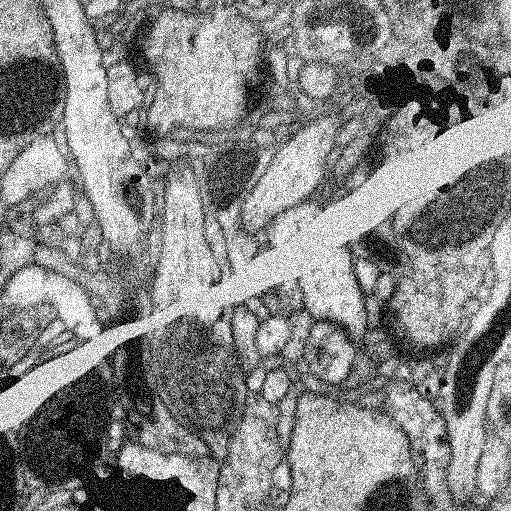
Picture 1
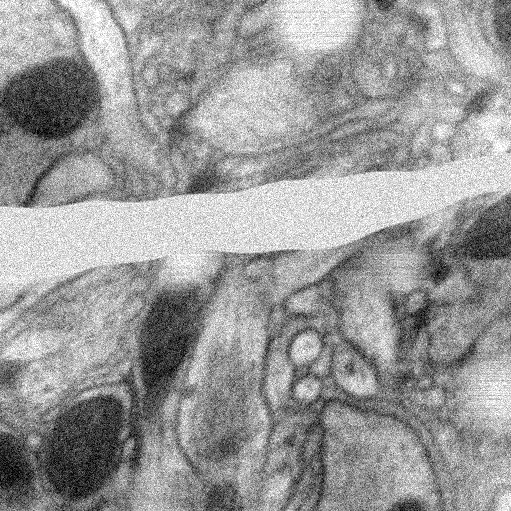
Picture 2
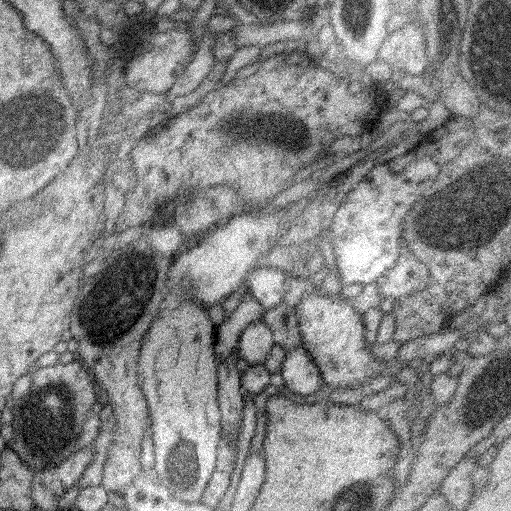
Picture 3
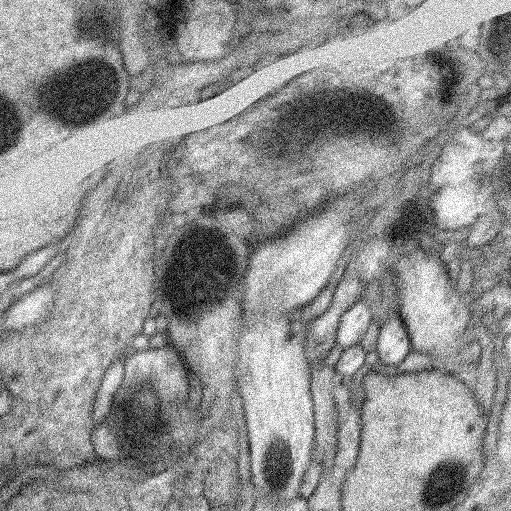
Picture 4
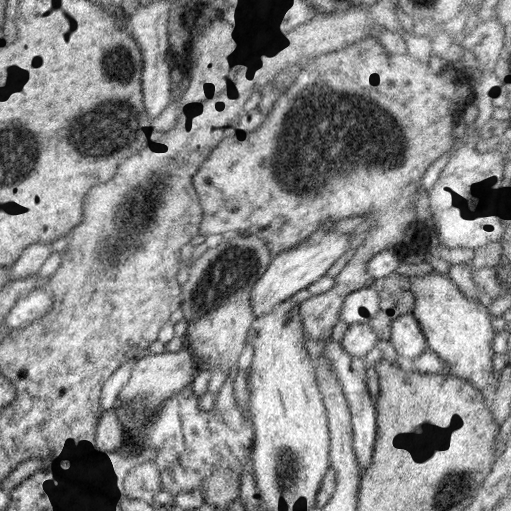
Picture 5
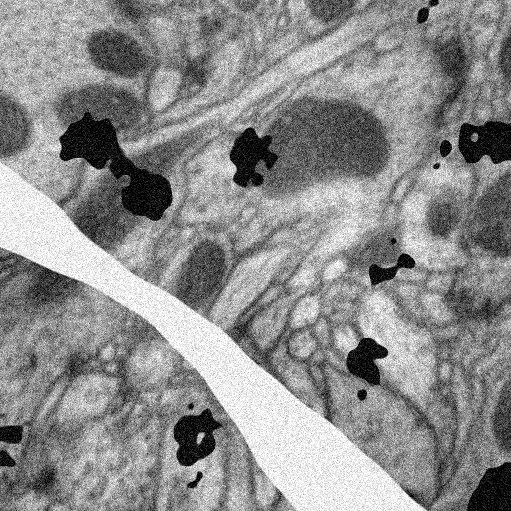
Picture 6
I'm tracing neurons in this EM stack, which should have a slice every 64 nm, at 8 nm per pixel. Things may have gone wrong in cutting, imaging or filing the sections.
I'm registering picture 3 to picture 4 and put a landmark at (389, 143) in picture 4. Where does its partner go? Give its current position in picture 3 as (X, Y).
(298, 167)

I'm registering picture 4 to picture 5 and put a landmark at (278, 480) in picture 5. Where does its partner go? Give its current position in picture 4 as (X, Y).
(270, 478)

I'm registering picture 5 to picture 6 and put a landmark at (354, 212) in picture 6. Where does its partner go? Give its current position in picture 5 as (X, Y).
(389, 209)

